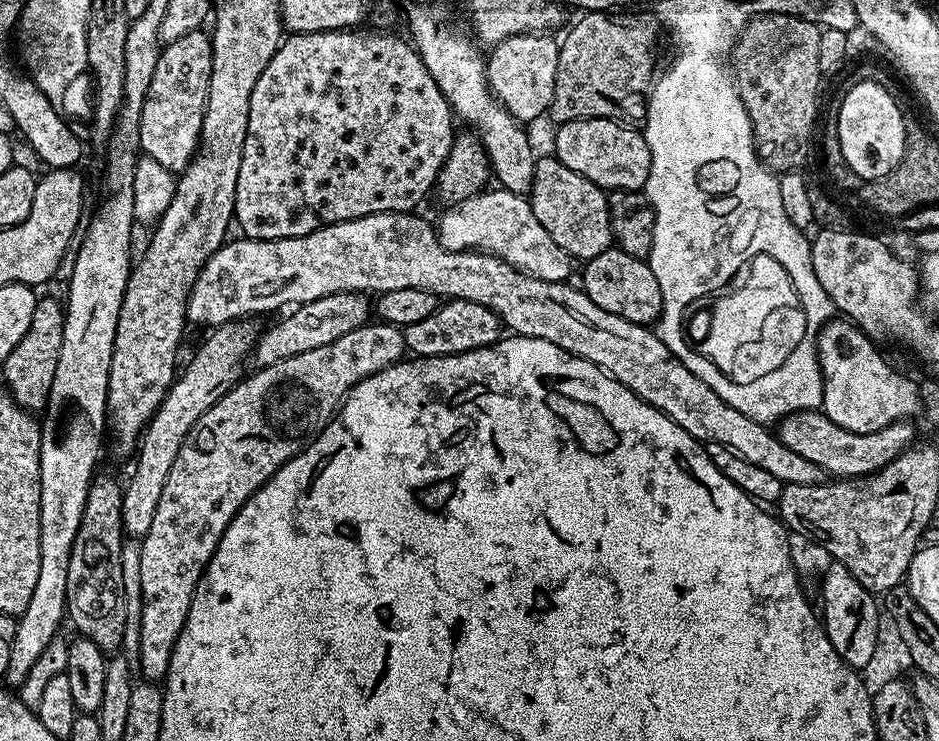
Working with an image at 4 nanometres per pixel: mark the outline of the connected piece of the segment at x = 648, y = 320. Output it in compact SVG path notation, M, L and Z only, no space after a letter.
M613 246L587 261L583 268L582 291L590 298L590 302L594 302L594 306L602 306L602 310L610 314L618 314L630 322L645 326L655 325L660 319L664 309L662 290L658 290L658 278L654 278L654 270L650 270L647 260L639 260Z

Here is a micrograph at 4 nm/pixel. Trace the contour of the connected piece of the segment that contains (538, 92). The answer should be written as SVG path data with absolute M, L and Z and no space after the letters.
M523 32L495 45L487 57L488 89L515 120L529 122L547 113L554 98L554 78L558 74L559 43L548 34Z

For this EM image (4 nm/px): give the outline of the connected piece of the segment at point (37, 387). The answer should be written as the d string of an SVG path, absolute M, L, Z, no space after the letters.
M54 297L37 299L34 318L30 318L30 330L22 334L22 342L14 346L10 358L2 366L3 383L12 401L20 408L33 414L43 413L50 398L50 386L54 382L54 370L58 370L58 350L62 350L62 330L64 329L65 305Z

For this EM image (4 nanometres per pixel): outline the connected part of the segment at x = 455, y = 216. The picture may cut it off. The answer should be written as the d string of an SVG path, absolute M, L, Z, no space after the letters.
M499 186L493 189L493 192L485 190L447 209L448 213L438 223L442 246L455 252L488 252L534 278L567 281L572 272L572 264L574 265L573 257L562 250L562 246L558 246L558 242L554 242L554 238L546 234L546 226L542 226L542 222L534 218L531 199L507 192Z

